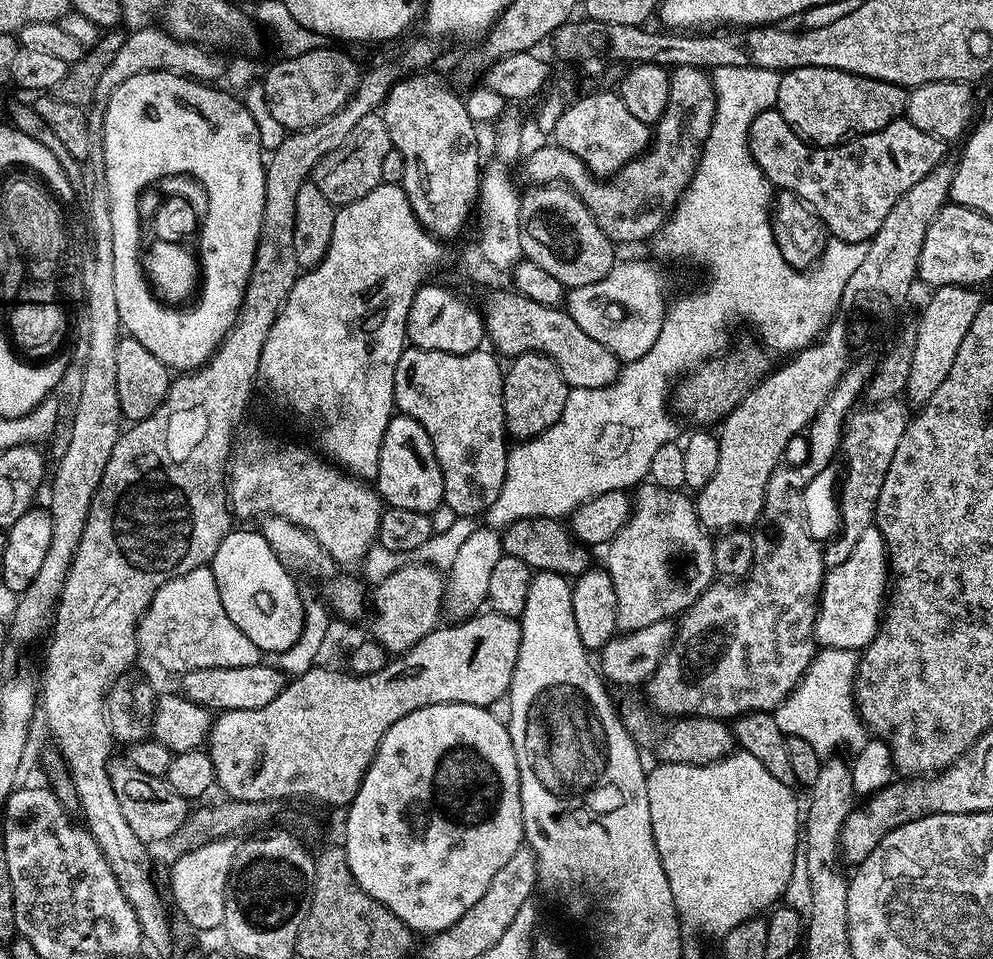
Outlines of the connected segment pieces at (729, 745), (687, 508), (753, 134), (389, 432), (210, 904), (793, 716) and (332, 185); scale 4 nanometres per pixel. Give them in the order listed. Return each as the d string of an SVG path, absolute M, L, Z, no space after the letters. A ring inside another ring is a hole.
M640 697L628 698L618 706L620 720L638 748L650 749L656 760L667 764L710 765L724 759L735 747L731 727L723 720L705 716L675 717L670 721L656 715Z
M641 483L635 489L628 521L606 548L606 571L614 582L614 594L618 594L617 629L621 633L642 630L685 612L717 575L712 544L713 537L700 523L693 497L687 491ZM680 563L684 563L684 576L688 580L672 577L672 571Z
M769 110L758 114L758 118L754 118L754 122L748 131L748 145L750 146L750 154L754 158L754 162L762 170L762 174L768 179L769 185L786 192L792 192L798 199L803 200L804 203L816 213L818 219L823 222L825 228L828 229L829 233L831 233L835 239L862 244L871 240L872 235L878 230L878 226L882 226L882 222L886 222L886 214L890 214L894 202L898 202L898 198L902 198L902 194L906 194L906 190L910 190L910 186L914 186L914 182L919 181L922 170L926 170L926 166L930 166L930 162L938 154L941 141L935 140L930 134L922 134L922 130L918 130L918 126L914 126L907 118L901 118L890 122L882 130L853 135L851 138L845 139L835 146L813 146L788 125L782 118L780 112Z
M396 414L386 426L374 487L379 492L381 501L390 508L430 514L439 504L443 504L442 470L434 454L434 442L430 442L430 434L426 434L426 430L414 418Z
M235 839L211 840L197 848L189 848L179 853L180 857L168 872L168 888L184 920L200 932L212 932L221 927L226 910L226 886L238 844Z
M821 647L804 677L796 683L796 689L774 709L778 730L782 730L785 737L797 736L810 742L822 758L831 757L839 744L859 745L856 727L862 721L854 695L857 663L858 656L853 649Z
M373 114L362 118L362 122L350 130L346 142L342 142L338 150L330 150L330 154L316 163L316 169L310 177L311 183L316 184L332 204L343 206L358 202L358 198L366 198L370 190L382 183L382 161L392 148L390 130L386 130L383 115Z

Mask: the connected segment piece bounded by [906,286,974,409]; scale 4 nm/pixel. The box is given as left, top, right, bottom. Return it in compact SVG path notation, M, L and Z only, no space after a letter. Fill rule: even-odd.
M961 288L935 289L937 292L920 308L914 317L916 337L914 338L913 357L910 358L910 378L906 389L907 399L916 403L917 409L928 405L930 394L942 382L946 374L946 366L950 366L950 358L954 358L954 346L958 346L958 338L962 338L962 330L966 330L966 322L972 317L974 298L972 292L964 292Z

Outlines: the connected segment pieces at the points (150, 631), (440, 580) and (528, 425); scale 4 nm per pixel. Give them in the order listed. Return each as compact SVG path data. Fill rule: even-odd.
M208 566L190 570L190 574L182 574L161 586L140 619L136 643L139 651L143 655L145 652L158 667L177 674L199 668L254 666L262 660L260 648L222 610L222 598L218 598L218 586Z
M409 562L394 570L394 574L375 585L376 593L373 591L370 596L371 639L377 640L389 654L410 651L441 623L445 587L445 573L430 564Z
M524 352L507 365L504 373L504 426L509 437L517 436L517 441L531 440L533 436L541 436L558 418L562 418L562 410L566 410L566 398L570 391L568 383L562 378L560 367L542 352Z

